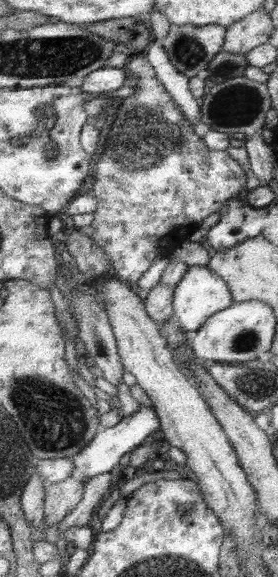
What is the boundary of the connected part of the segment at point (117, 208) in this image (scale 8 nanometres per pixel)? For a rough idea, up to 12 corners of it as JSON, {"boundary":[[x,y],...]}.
{"boundary":[[144,54],[94,166],[91,236],[136,285],[248,175]]}

